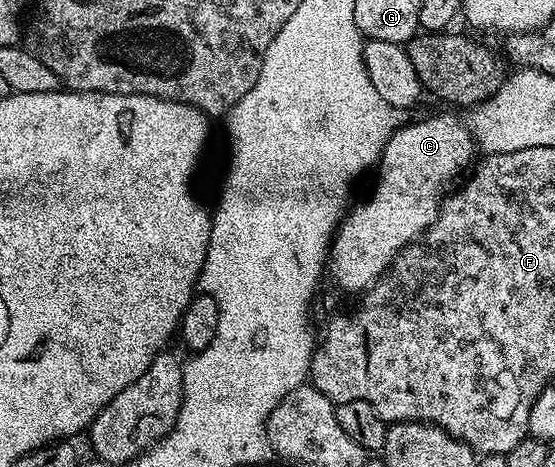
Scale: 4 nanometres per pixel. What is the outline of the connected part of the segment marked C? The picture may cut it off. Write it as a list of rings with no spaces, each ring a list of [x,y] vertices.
[[[430,115],[427,119],[408,123],[395,130],[394,136],[382,150],[382,157],[376,164],[378,180],[375,181],[366,203],[360,204],[359,207],[351,206],[334,232],[334,242],[330,244],[328,256],[328,275],[329,278],[330,275],[334,278],[335,285],[342,291],[365,293],[394,264],[394,260],[404,248],[425,235],[426,230],[436,221],[442,200],[455,186],[454,178],[466,166],[469,168],[475,162],[476,140],[463,120],[461,123],[454,115]]]

